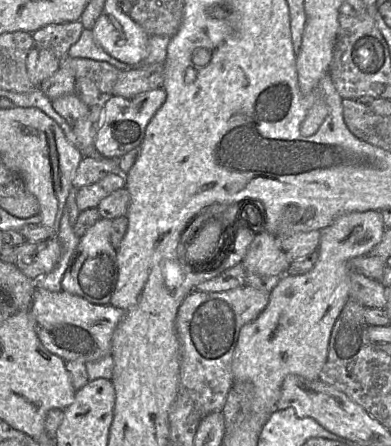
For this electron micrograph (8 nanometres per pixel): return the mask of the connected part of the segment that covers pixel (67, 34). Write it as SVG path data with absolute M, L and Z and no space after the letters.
M81 21L48 24L33 32L34 44L52 51L58 58L64 58L68 55L70 47L79 40L83 29L85 27Z

